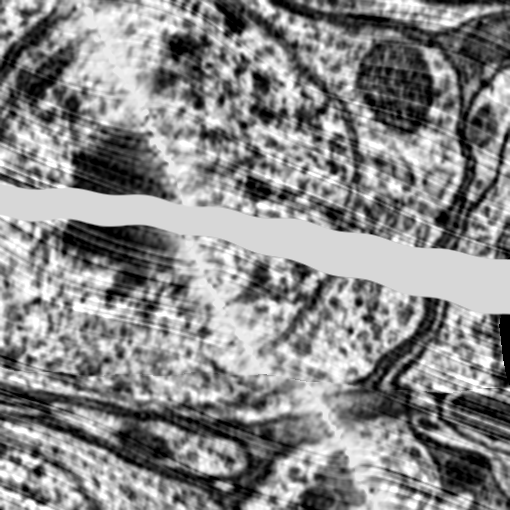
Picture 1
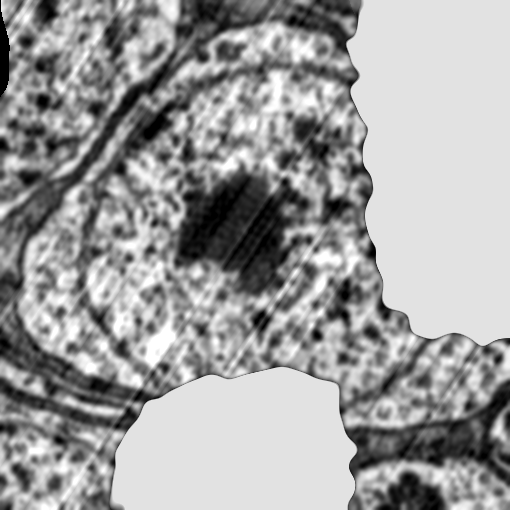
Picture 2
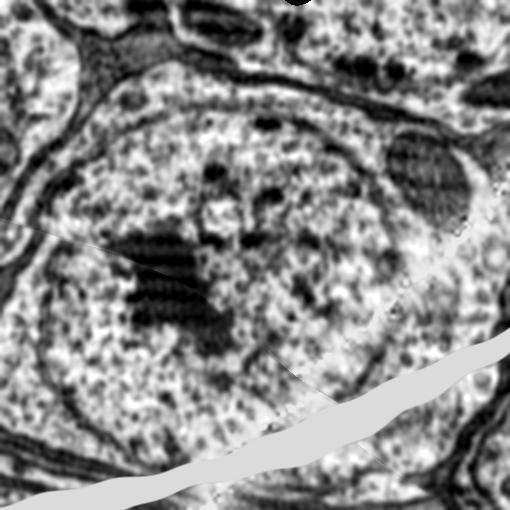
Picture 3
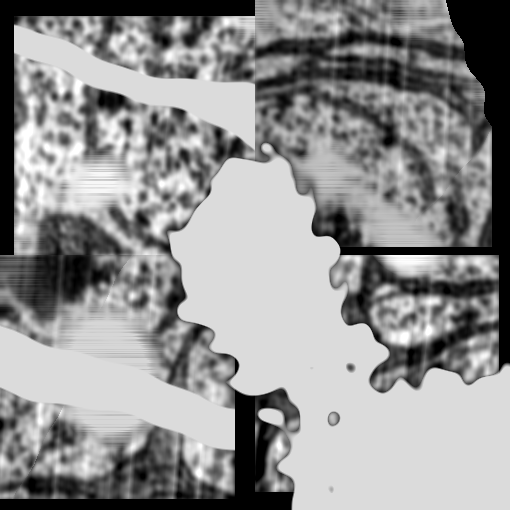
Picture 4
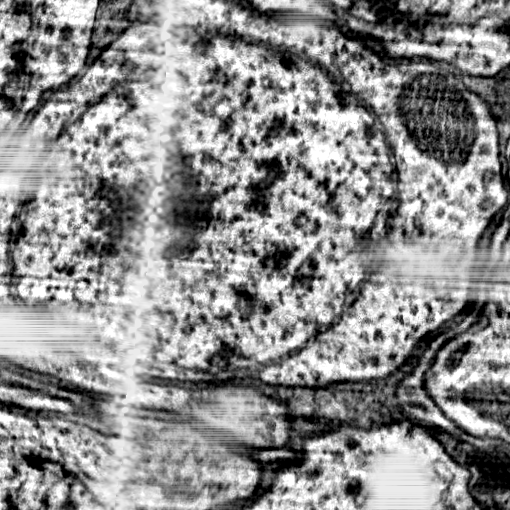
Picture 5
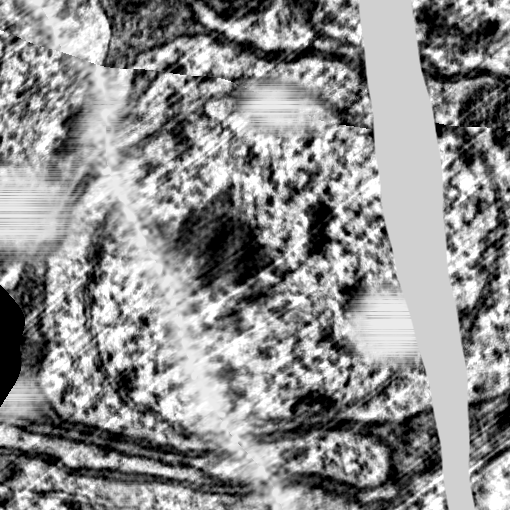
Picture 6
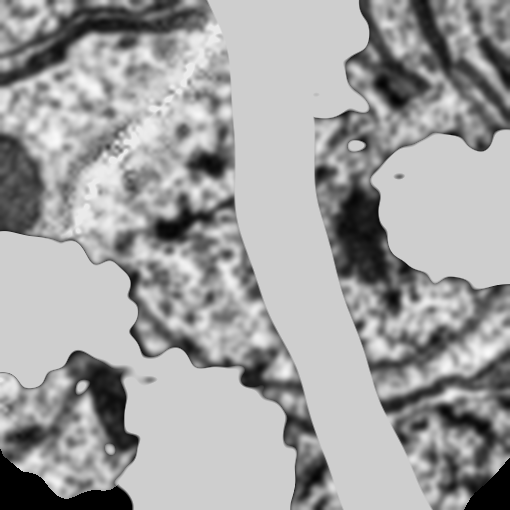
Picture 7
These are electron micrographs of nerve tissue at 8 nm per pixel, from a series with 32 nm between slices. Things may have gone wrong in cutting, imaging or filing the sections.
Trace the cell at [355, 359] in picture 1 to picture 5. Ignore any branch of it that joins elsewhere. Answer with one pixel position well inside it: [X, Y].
[208, 280]

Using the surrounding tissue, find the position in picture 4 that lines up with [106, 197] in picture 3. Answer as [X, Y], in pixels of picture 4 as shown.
[134, 292]

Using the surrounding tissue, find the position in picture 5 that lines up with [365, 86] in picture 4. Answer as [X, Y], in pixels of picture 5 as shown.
[37, 367]

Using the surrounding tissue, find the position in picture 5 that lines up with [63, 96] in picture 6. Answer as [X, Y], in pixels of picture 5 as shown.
[9, 24]

